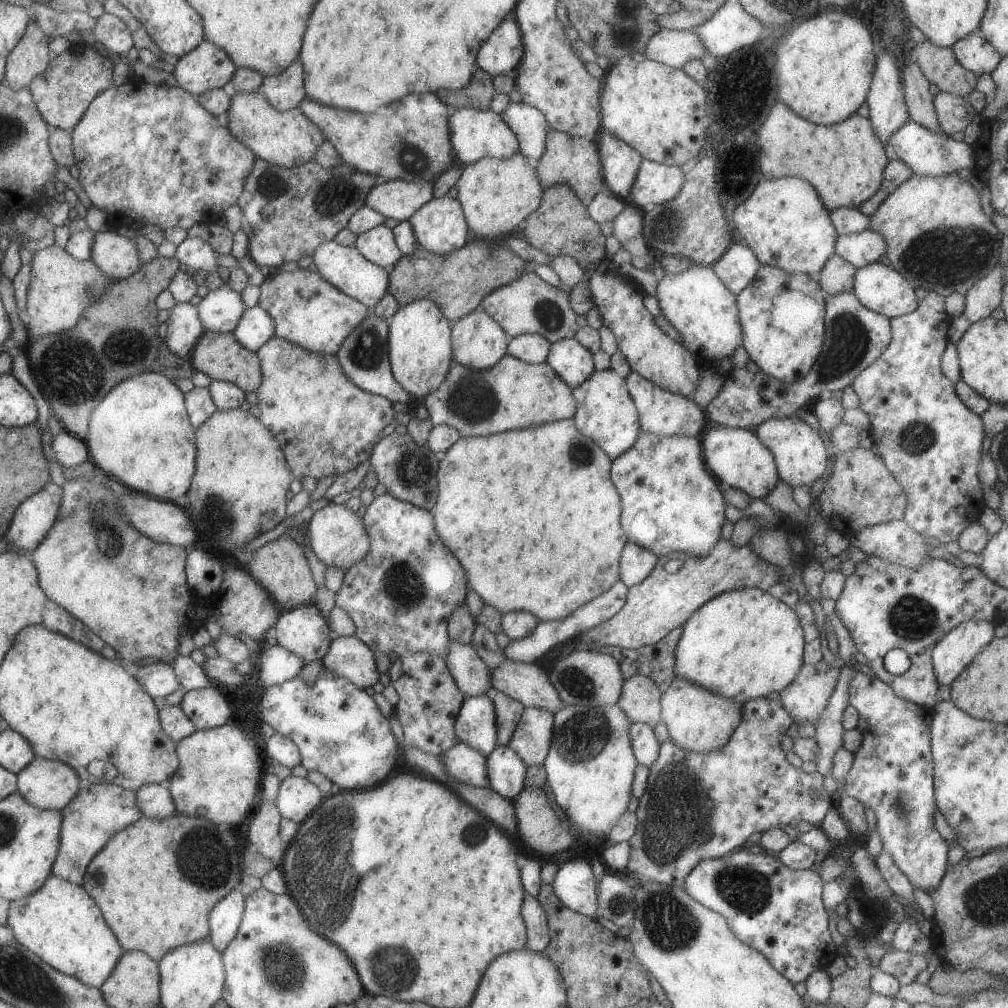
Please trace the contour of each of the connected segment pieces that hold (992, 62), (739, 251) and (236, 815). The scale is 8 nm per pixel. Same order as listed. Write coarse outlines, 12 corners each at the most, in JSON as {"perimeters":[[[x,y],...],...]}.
{"perimeters":[[[976,31],[953,47],[958,62],[977,75],[1003,56]],[[736,240],[712,267],[737,295],[760,265]],[[228,723],[177,742],[177,812],[240,826],[260,752]]]}

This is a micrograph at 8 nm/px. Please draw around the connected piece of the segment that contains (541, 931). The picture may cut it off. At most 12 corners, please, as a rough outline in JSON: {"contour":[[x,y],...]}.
{"contour":[[525,893],[521,908],[526,948],[546,954],[549,918],[537,898]]}

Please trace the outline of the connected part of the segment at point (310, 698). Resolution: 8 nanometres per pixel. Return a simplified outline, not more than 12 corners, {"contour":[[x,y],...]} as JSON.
{"contour":[[328,669],[266,688],[302,766],[366,790],[402,745],[374,697]]}

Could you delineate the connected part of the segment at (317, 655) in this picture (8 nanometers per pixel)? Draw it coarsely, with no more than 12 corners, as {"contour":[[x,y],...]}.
{"contour":[[316,604],[282,612],[277,644],[304,665],[323,660],[333,641]]}

